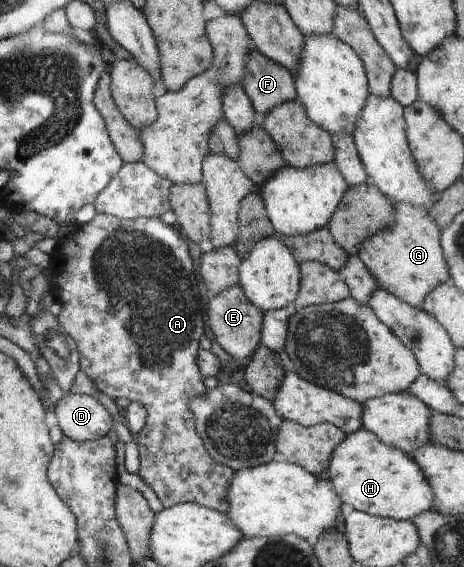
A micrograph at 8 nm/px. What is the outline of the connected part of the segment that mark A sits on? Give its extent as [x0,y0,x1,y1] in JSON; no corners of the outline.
[49,213,235,514]

